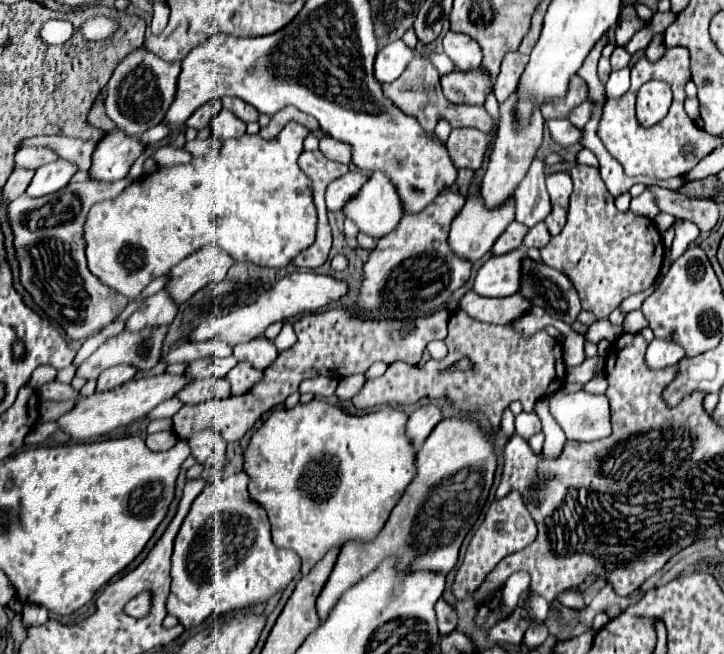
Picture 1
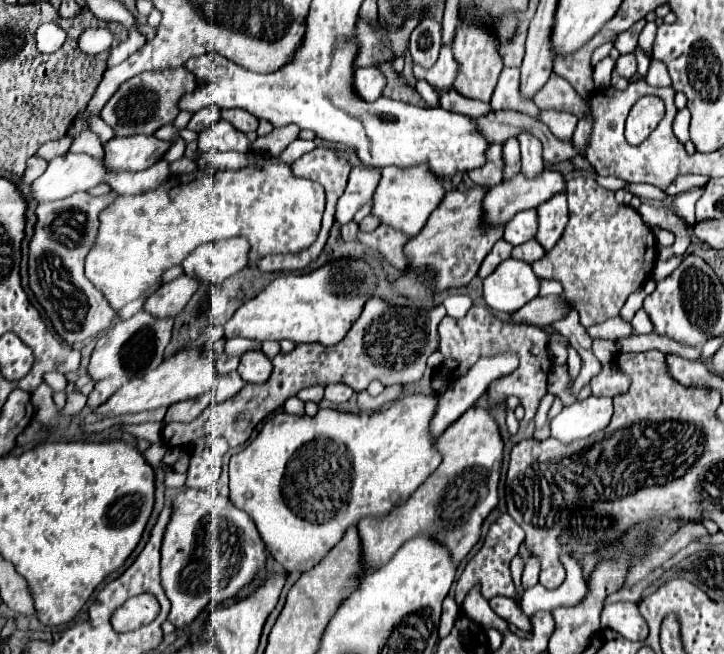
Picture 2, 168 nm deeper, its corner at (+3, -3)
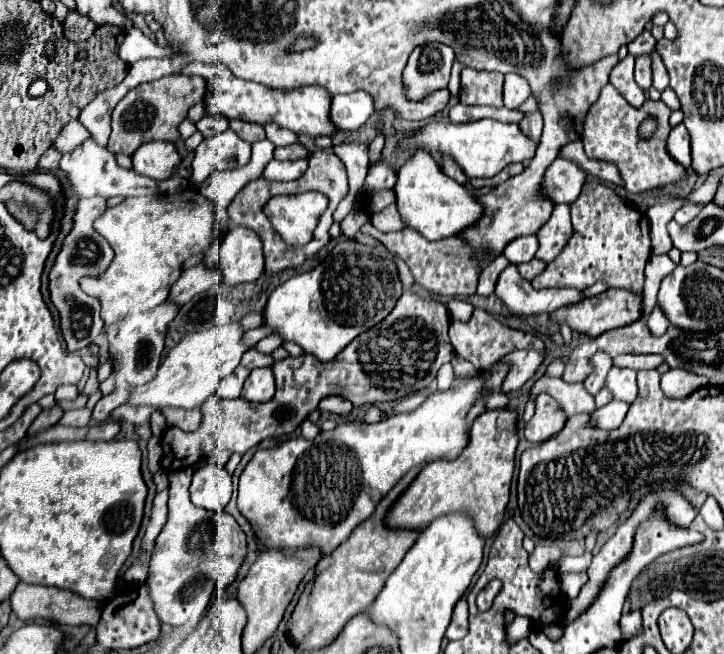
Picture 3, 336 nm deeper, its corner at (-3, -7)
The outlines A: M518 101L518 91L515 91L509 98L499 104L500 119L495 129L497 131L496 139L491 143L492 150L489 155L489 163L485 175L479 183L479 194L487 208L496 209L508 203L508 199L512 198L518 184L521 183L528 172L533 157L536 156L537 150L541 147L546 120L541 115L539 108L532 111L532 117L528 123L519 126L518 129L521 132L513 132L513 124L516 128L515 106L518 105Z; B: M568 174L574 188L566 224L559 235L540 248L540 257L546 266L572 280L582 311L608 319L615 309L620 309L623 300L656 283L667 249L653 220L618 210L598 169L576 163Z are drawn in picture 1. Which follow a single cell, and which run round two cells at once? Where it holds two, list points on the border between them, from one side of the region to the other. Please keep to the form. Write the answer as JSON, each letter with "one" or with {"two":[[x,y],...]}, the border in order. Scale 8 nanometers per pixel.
{"A":"one","B":"one"}

